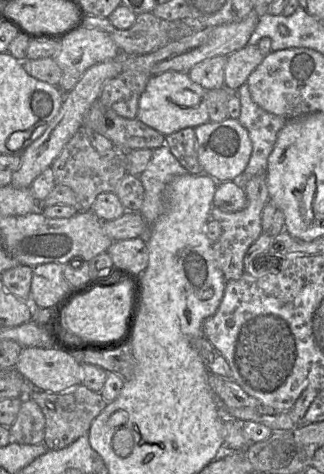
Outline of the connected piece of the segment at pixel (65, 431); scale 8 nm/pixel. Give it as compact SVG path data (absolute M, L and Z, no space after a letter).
M82 384L61 393L32 389L26 397L36 402L44 414L45 433L43 443L49 450L66 448L79 437L88 433L93 420L107 405L107 401L100 392L94 392Z

